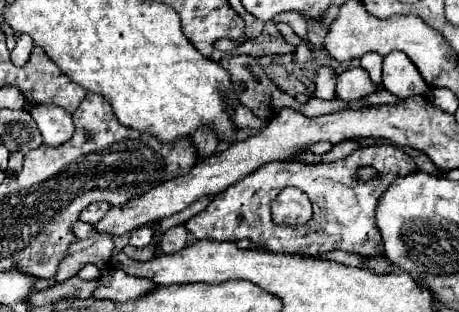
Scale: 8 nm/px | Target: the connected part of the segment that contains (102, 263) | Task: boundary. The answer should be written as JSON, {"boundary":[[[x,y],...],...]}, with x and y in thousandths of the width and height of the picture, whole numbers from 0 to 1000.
{"boundary":[[[205,753],[192,766],[170,766],[166,779],[157,779],[157,792],[148,798],[148,830],[139,830],[139,843],[131,843],[118,901],[139,901],[153,894],[161,881],[170,881],[170,869],[192,849],[205,843],[214,862],[231,862],[235,856],[235,830],[244,817],[248,798],[248,760],[240,753]]]}

